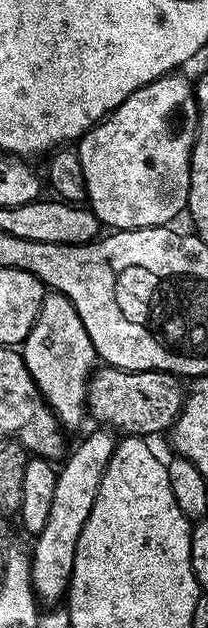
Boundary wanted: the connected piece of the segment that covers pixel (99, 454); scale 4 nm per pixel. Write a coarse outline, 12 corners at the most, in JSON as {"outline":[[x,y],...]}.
{"outline":[[96,427],[58,469],[30,562],[38,601],[68,593],[75,548],[114,454]]}

